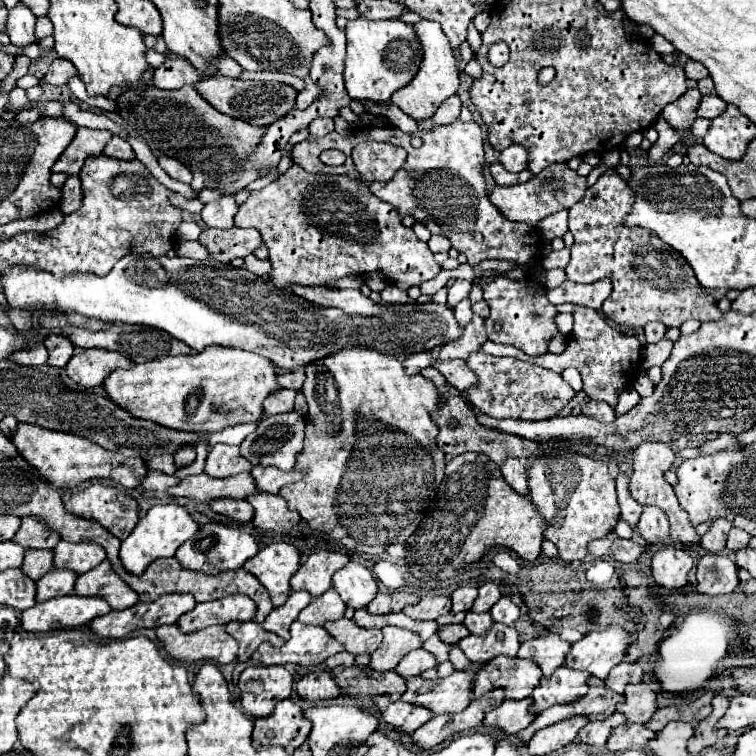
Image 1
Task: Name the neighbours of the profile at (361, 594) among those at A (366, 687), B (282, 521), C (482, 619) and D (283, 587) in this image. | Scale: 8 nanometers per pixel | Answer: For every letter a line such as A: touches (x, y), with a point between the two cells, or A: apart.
A: apart
B: apart
C: apart
D: apart

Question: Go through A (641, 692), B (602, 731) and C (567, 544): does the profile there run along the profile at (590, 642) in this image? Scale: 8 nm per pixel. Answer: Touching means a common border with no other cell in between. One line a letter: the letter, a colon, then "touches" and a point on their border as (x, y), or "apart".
A: apart
B: apart
C: apart

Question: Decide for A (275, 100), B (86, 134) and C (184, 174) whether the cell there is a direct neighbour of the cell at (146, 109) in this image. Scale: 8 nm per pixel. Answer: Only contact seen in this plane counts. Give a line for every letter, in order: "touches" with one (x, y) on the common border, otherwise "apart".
A: touches (223, 112)
B: apart
C: touches (182, 164)

